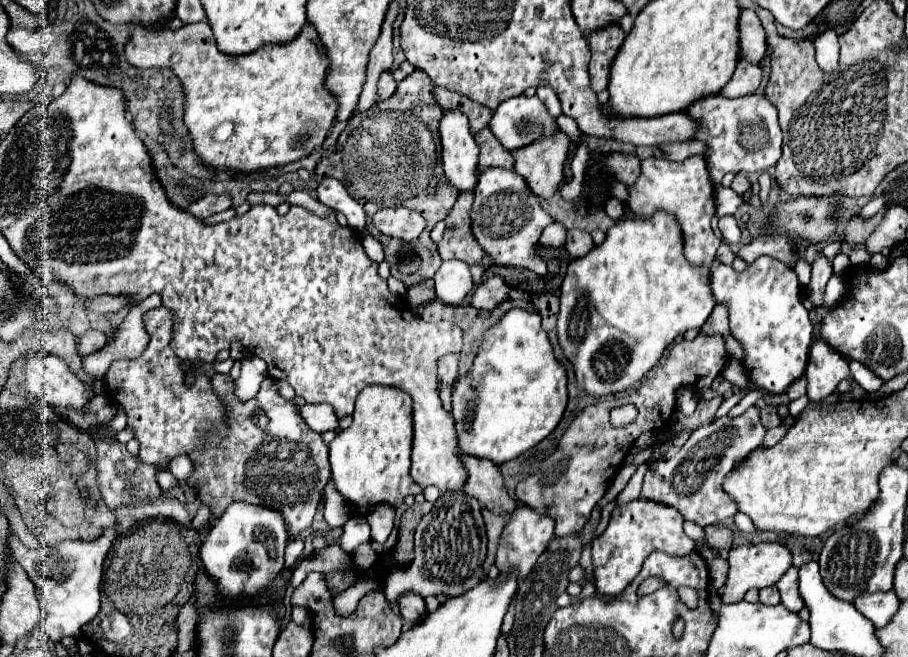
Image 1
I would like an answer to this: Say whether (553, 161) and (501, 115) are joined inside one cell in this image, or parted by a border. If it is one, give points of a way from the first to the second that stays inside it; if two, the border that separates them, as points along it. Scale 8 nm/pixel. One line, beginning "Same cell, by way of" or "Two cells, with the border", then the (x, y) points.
Two cells, with the border (512, 152), (521, 147), (527, 147), (527, 145), (533, 144), (543, 137), (553, 136), (560, 130)

